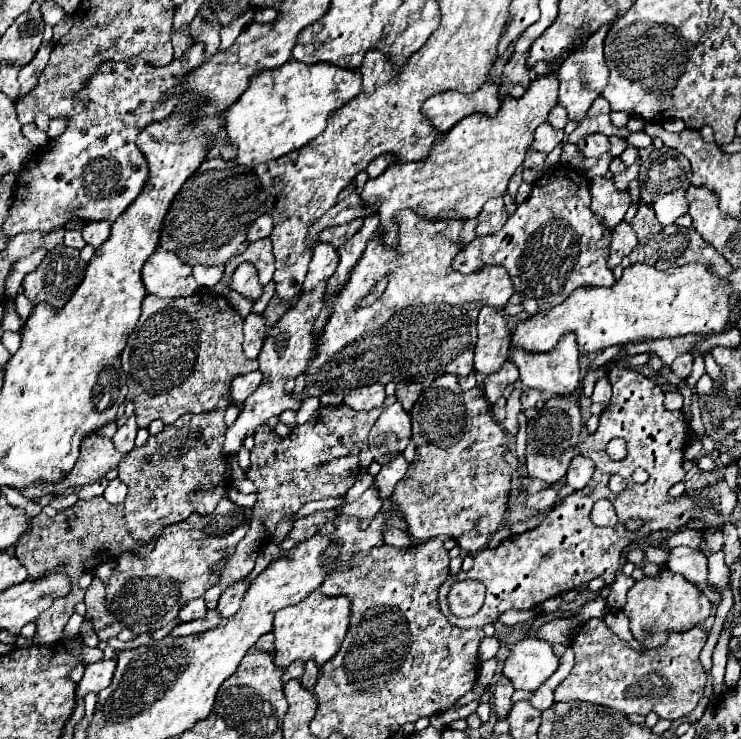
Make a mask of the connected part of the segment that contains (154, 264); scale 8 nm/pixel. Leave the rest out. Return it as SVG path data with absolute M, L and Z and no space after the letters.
M157 249L143 265L143 283L147 293L163 299L189 297L199 291L199 285L191 279L191 267L177 253L163 249Z

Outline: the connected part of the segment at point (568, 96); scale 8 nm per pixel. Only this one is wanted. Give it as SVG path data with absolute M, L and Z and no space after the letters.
M603 25L603 29L599 29L599 33L595 33L595 37L589 37L577 51L569 53L569 57L563 61L561 65L561 73L557 73L559 77L559 105L563 105L569 113L569 119L573 121L581 121L589 107L593 105L593 101L601 95L601 91L607 85L609 79L609 69L605 65L603 59L603 41L607 35L607 25Z

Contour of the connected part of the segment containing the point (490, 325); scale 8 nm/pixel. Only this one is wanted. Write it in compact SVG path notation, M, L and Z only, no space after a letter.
M483 307L477 319L477 345L474 348L474 370L489 375L498 371L509 359L511 329L505 329L505 317L493 309Z

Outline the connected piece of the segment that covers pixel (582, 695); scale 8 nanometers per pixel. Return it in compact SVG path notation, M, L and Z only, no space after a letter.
M591 619L577 629L575 641L571 643L575 665L555 689L555 701L589 701L625 715L647 715L655 711L661 719L677 721L691 713L701 699L707 675L699 663L699 653L705 641L707 631L693 627L685 633L671 633L669 641L657 649L639 653L619 639L605 621Z

